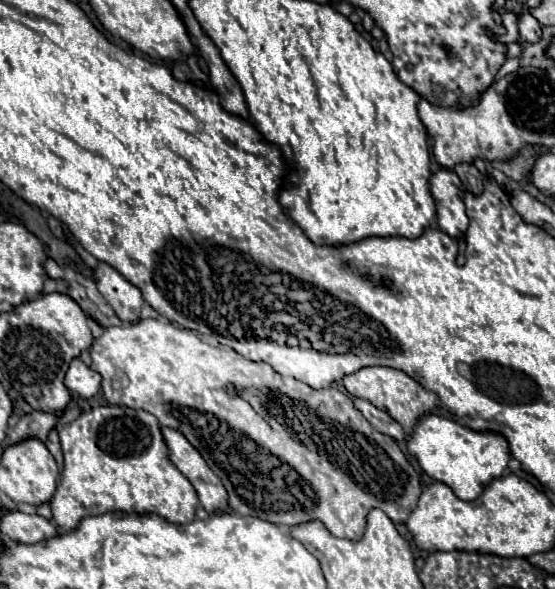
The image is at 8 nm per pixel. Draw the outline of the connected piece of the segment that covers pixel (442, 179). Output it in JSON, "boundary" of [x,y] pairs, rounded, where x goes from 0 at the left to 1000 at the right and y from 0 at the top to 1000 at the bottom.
{"boundary":[[[791,287],[777,301],[777,328],[787,348],[787,382],[809,402],[823,406],[838,419],[838,392],[845,372],[838,365],[838,317],[820,290]]]}

